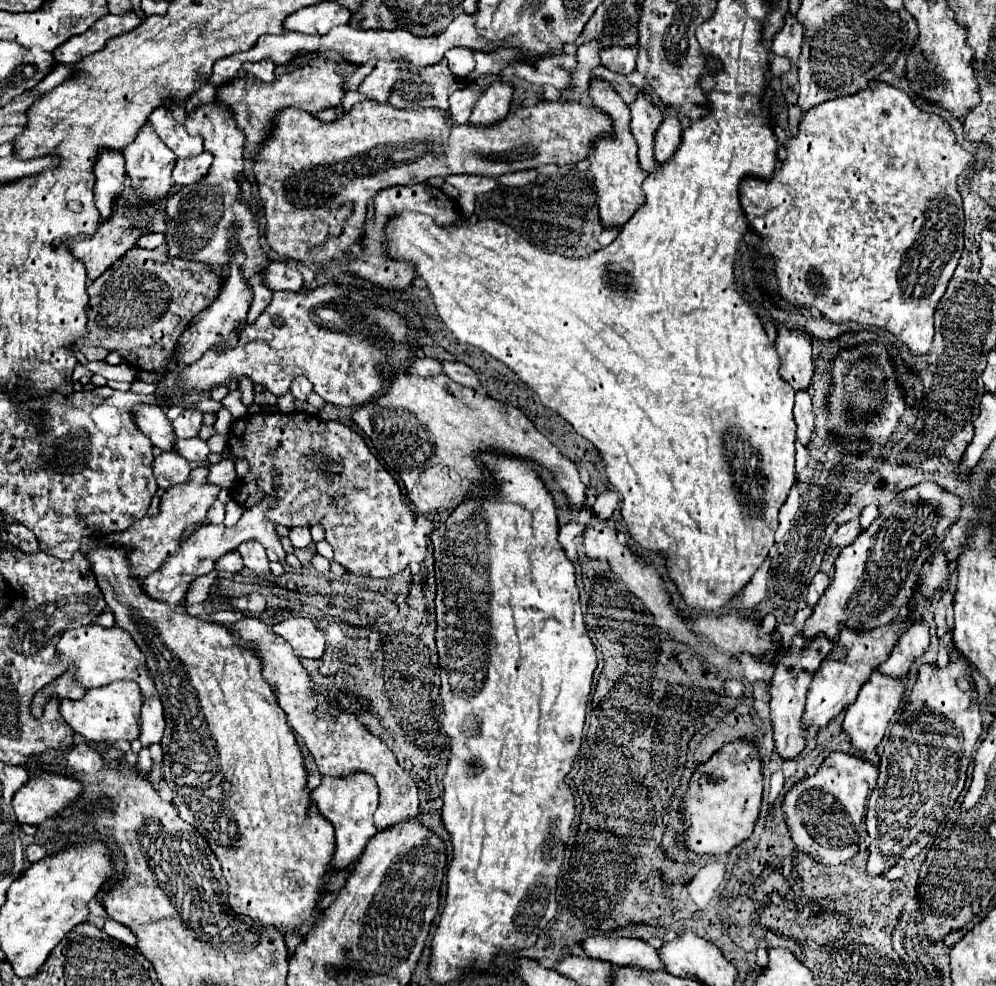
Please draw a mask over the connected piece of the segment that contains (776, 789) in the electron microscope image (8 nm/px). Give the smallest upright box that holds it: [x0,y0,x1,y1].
[767,772,785,814]

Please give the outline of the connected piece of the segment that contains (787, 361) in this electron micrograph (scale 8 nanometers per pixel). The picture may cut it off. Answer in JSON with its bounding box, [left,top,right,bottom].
[775,328,813,392]

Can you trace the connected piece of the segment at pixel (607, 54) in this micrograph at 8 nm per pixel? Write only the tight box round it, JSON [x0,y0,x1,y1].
[599,48,637,74]

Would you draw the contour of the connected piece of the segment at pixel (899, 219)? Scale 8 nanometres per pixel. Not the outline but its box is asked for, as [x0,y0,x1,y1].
[739,82,975,356]

